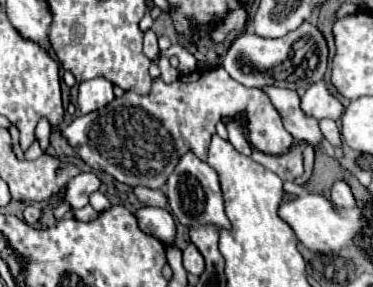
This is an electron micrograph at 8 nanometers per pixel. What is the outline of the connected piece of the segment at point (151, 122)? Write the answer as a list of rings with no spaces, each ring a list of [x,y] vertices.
[[[222,66],[218,70],[200,70],[180,76],[172,84],[154,80],[148,96],[126,92],[106,106],[106,110],[76,118],[62,130],[62,136],[90,168],[104,170],[118,182],[130,186],[162,188],[186,150],[194,150],[198,158],[206,160],[216,122],[236,116],[248,120],[248,140],[260,152],[284,154],[294,144],[294,138],[290,138],[290,132],[282,126],[270,98],[266,98],[260,88],[248,88],[230,78]]]

